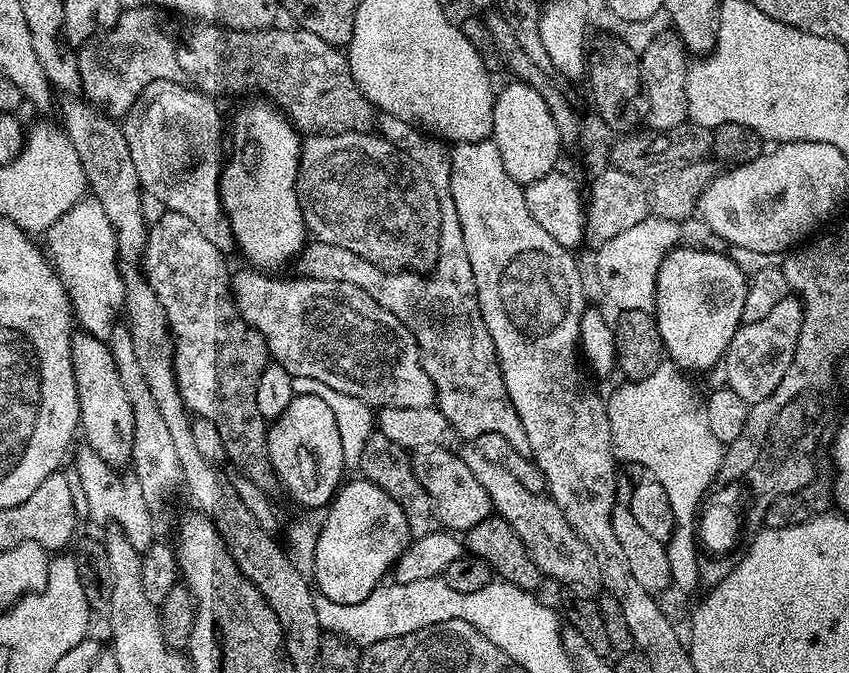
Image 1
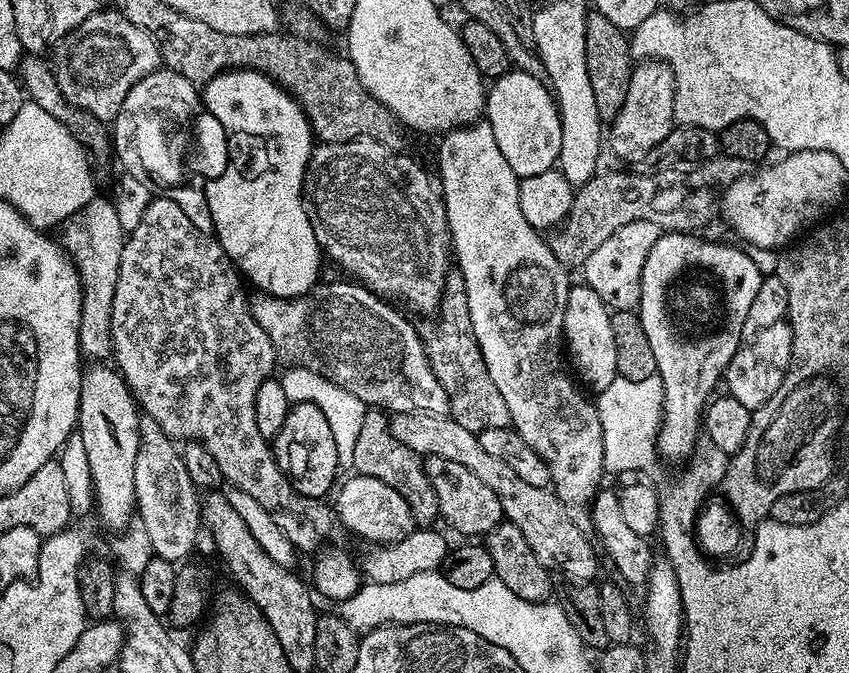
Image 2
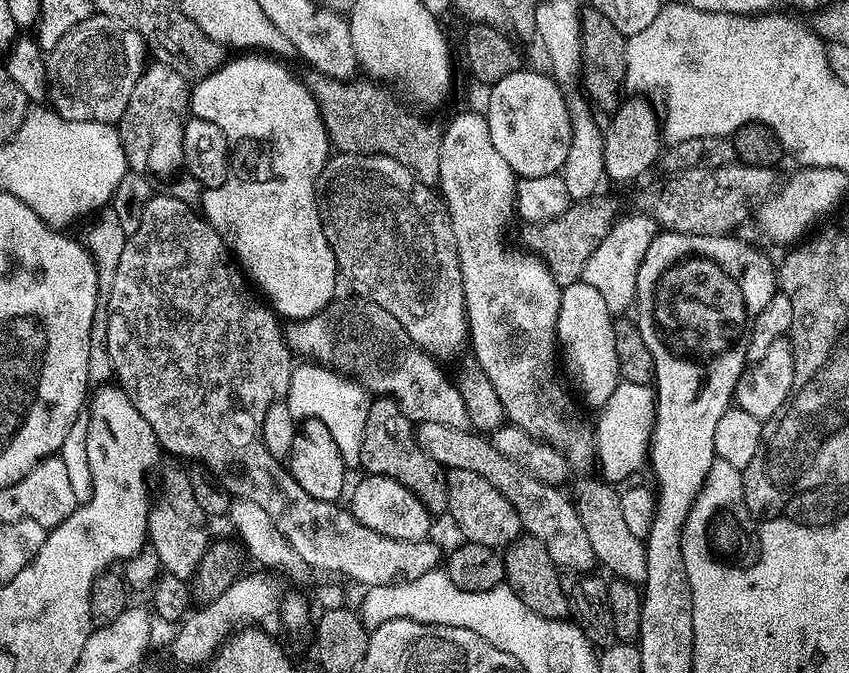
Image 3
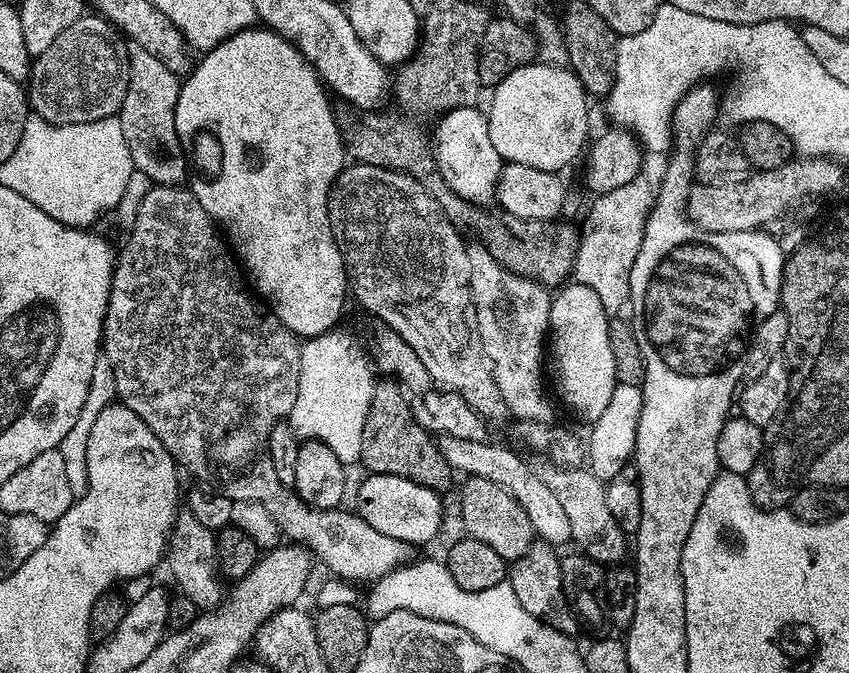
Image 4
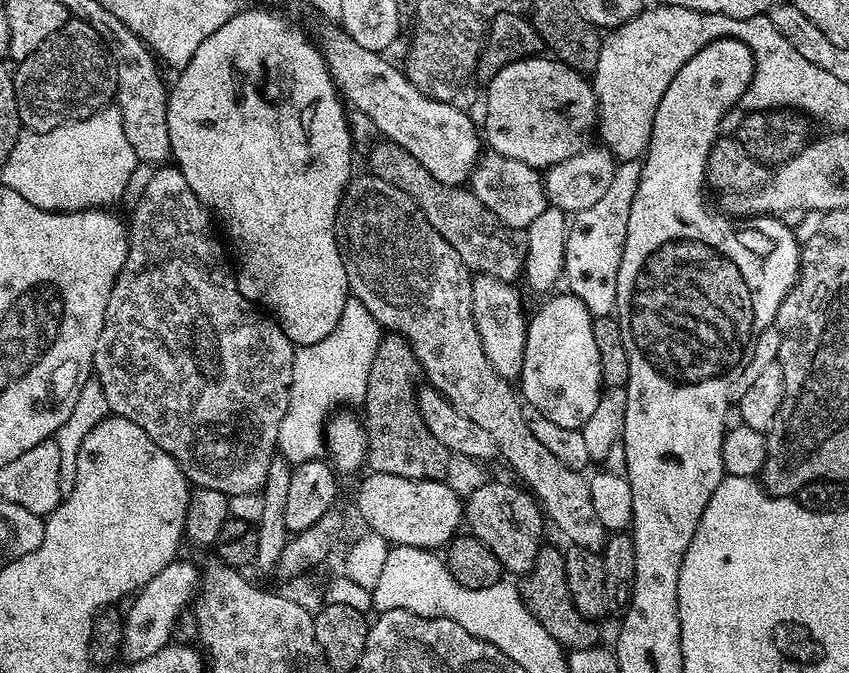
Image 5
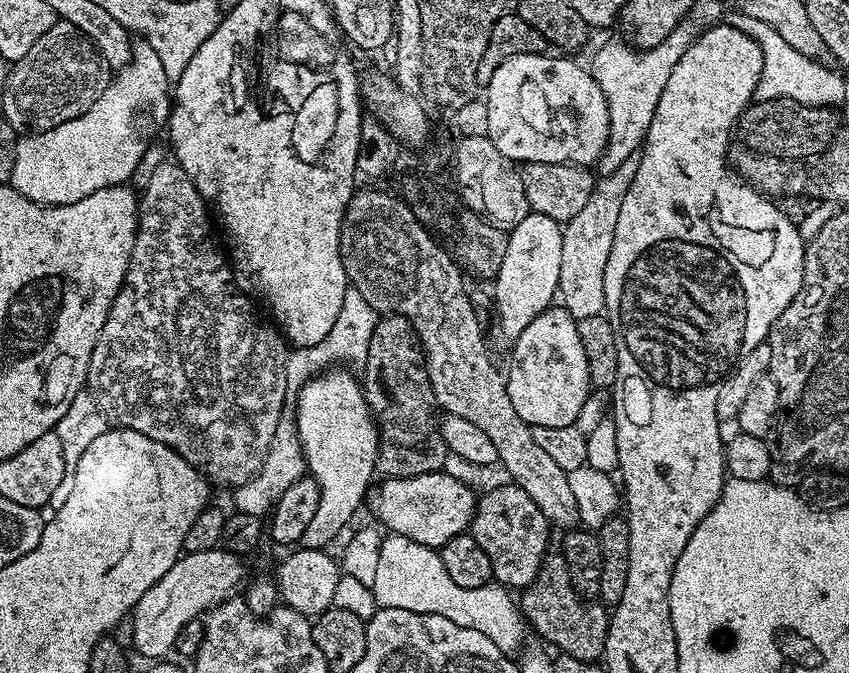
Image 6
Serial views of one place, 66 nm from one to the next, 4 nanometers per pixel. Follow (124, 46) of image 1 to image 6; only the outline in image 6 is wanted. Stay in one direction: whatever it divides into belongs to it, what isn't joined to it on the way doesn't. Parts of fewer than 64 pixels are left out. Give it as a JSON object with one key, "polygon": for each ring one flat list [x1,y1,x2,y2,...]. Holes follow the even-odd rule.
{"polygon":[[61,19,9,68,12,69,4,84,2,110,17,134,45,132,86,114,110,82,110,68,100,49,90,37,83,36,70,22]]}

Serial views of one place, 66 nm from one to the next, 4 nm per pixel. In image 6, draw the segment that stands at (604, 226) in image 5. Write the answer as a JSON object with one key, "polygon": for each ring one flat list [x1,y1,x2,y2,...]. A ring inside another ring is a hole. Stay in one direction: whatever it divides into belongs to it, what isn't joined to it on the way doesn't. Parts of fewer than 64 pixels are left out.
{"polygon":[[640,152,630,154,618,170,597,179,596,188,590,194,590,202,574,214,564,225,562,234,562,267,558,270,558,300,576,321,604,312,604,279,606,258,610,258,610,246,614,246,614,226,618,226,618,213,622,210,622,198,638,174]]}

